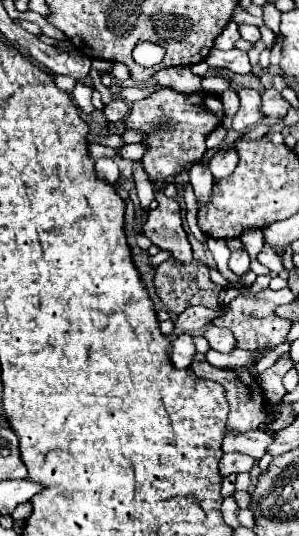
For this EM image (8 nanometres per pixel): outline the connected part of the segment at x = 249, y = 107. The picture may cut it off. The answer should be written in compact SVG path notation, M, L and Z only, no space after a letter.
M243 89L239 91L239 99L241 99L241 107L233 119L233 129L237 133L243 133L247 129L251 129L253 125L261 123L265 117L261 117L261 93L255 89Z

